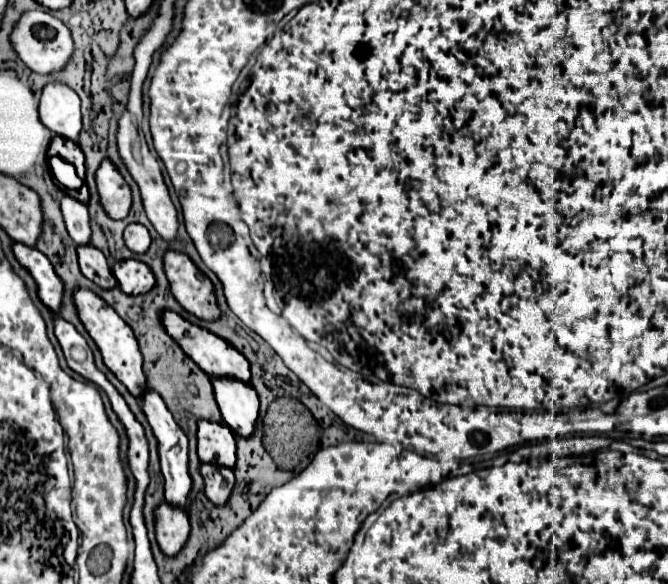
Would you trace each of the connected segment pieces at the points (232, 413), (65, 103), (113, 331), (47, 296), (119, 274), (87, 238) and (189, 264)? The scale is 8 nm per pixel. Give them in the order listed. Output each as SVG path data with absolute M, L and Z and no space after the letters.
M211 379L223 421L241 437L251 437L259 419L259 397L255 389L237 379Z
M49 83L43 89L39 115L55 135L77 141L81 133L81 101L65 83Z
M77 289L75 291L75 305L79 311L79 319L83 321L91 339L97 343L105 365L129 389L129 393L143 399L143 391L149 391L149 383L147 383L147 375L143 371L143 355L139 351L139 341L135 339L131 327L127 327L127 323L119 317L119 313L113 307L107 307L107 303L103 303L103 299L99 299L93 291Z
M15 243L13 251L15 251L15 257L19 259L19 263L23 267L27 267L29 273L35 277L41 301L57 313L63 305L63 281L55 273L51 261L41 251L31 249L23 243Z
M125 259L113 265L113 275L127 295L143 295L155 287L155 273L137 259Z
M65 197L61 203L61 211L63 211L69 237L77 245L89 245L91 243L91 223L89 223L87 207L73 197Z
M179 251L165 253L165 273L171 283L171 293L179 305L205 321L221 319L221 309L215 299L213 283L197 269L197 265Z

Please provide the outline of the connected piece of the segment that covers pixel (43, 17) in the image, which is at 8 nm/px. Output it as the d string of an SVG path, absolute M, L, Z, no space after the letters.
M27 11L15 25L15 29L11 33L11 43L17 51L17 55L23 59L23 63L31 71L41 73L41 75L51 75L51 73L63 71L75 51L75 41L71 37L69 27L45 11Z

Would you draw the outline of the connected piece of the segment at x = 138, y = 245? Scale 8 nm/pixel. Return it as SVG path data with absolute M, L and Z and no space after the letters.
M141 223L127 225L123 239L125 239L125 245L135 253L145 253L151 245L151 235L149 235L147 227Z

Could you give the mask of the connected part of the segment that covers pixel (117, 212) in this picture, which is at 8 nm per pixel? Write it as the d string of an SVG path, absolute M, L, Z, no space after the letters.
M103 159L97 169L97 189L101 205L113 219L125 219L131 209L131 187L125 183L111 159Z

